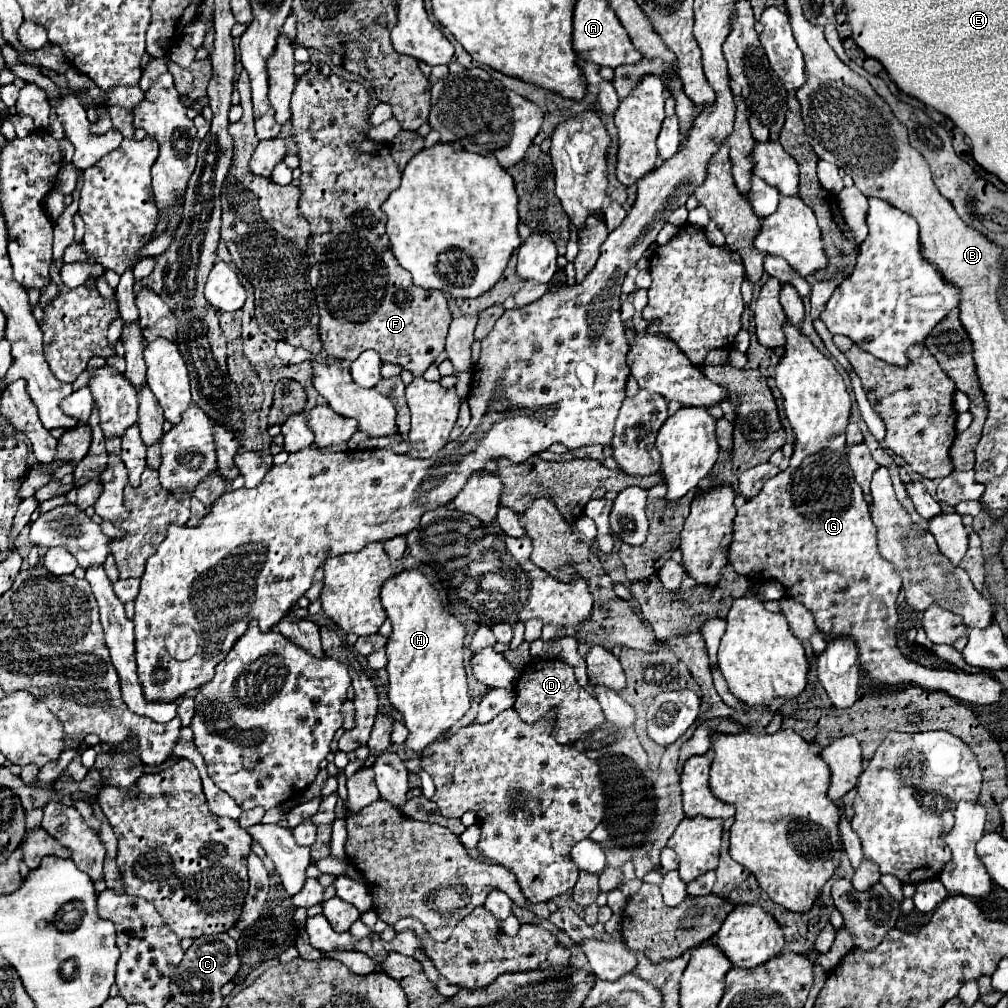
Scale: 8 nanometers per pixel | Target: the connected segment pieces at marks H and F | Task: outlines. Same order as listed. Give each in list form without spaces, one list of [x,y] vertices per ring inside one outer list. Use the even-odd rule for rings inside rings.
[[[403,570],[381,588],[381,602],[391,620],[393,632],[387,640],[387,698],[401,712],[409,730],[405,756],[419,756],[429,744],[441,738],[469,710],[467,680],[463,668],[465,626],[447,614],[429,580],[417,570]]]
[[[311,62],[309,72],[297,80],[291,98],[291,134],[299,148],[301,170],[299,210],[311,226],[309,282],[317,296],[321,316],[319,338],[323,352],[329,358],[353,362],[361,352],[375,350],[383,362],[401,364],[413,376],[421,376],[445,346],[451,312],[441,290],[415,288],[409,272],[393,258],[385,234],[385,216],[381,212],[381,204],[397,188],[401,172],[397,162],[393,162],[389,144],[375,142],[367,136],[373,128],[369,122],[369,100],[369,92],[359,82],[345,82],[325,62]]]

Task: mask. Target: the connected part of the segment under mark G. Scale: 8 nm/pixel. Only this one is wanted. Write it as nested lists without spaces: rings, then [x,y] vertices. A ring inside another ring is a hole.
[[[789,320],[783,324],[783,332],[785,332],[785,354],[781,356],[779,364],[775,366],[775,380],[777,380],[777,388],[781,390],[783,394],[783,406],[785,406],[785,414],[787,414],[787,420],[795,432],[795,450],[793,450],[793,456],[791,456],[791,462],[787,466],[787,470],[779,472],[775,478],[767,480],[763,484],[763,490],[749,498],[745,502],[745,506],[741,506],[737,510],[737,516],[733,520],[733,542],[729,546],[729,552],[727,552],[727,558],[731,560],[733,568],[737,574],[743,574],[747,578],[755,578],[759,580],[759,570],[761,570],[761,578],[769,580],[769,578],[775,578],[783,584],[785,588],[785,594],[797,602],[803,602],[803,606],[807,610],[813,612],[815,620],[817,620],[817,626],[821,632],[833,632],[833,634],[845,634],[849,638],[855,640],[857,648],[859,648],[859,664],[863,668],[863,674],[865,678],[873,684],[873,686],[891,686],[891,688],[905,688],[905,686],[919,686],[919,688],[925,688],[925,690],[937,690],[937,692],[947,692],[949,696],[961,700],[961,702],[967,702],[967,704],[993,704],[993,702],[999,702],[1001,698],[1001,684],[989,676],[989,674],[967,674],[967,672],[953,672],[953,670],[927,670],[923,668],[921,664],[905,658],[901,654],[901,648],[897,646],[897,625],[899,620],[898,606],[895,606],[895,600],[897,600],[897,594],[901,590],[901,578],[899,574],[895,572],[893,564],[887,562],[881,554],[879,554],[879,546],[877,546],[877,528],[875,524],[871,522],[871,514],[869,514],[869,506],[863,498],[863,492],[861,492],[861,486],[855,482],[853,478],[853,472],[851,472],[851,466],[847,462],[847,452],[845,452],[845,426],[847,426],[847,420],[849,420],[849,414],[851,414],[851,396],[847,392],[847,386],[845,386],[845,380],[843,376],[835,370],[835,366],[831,364],[831,360],[827,356],[823,356],[815,346],[813,342],[801,334],[799,326],[793,326],[789,324]]]

